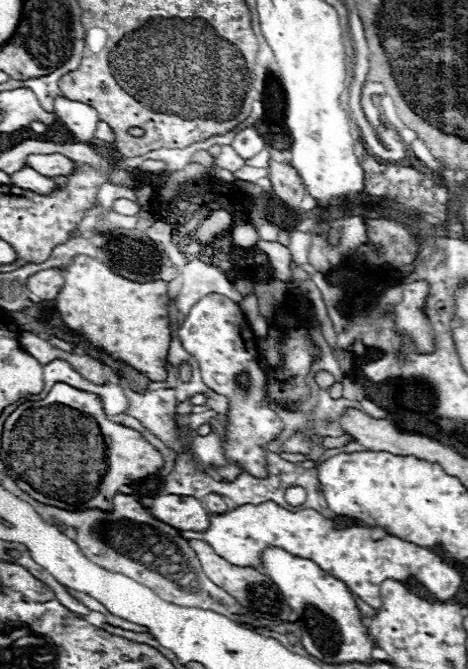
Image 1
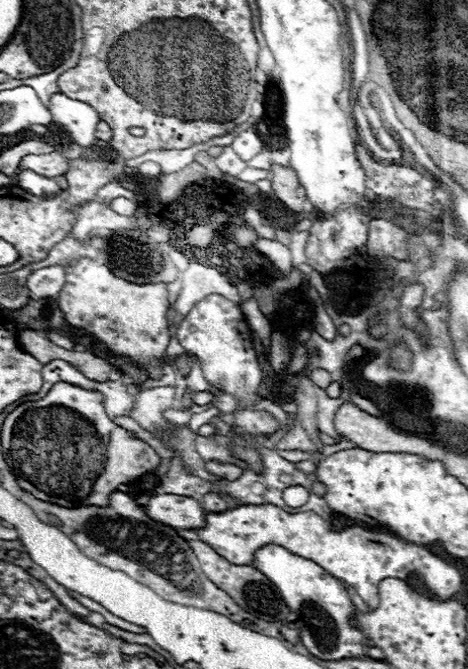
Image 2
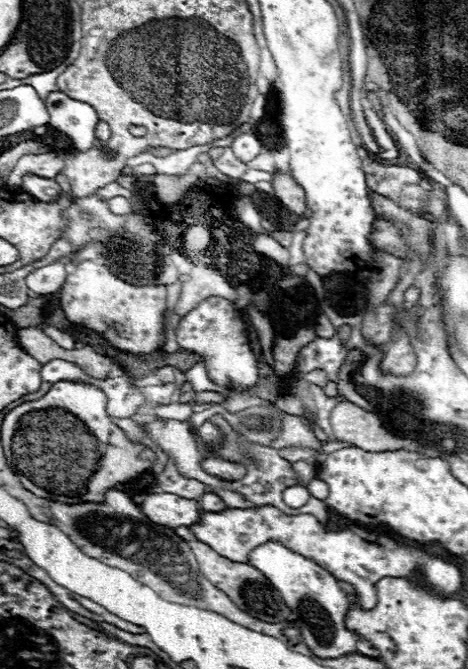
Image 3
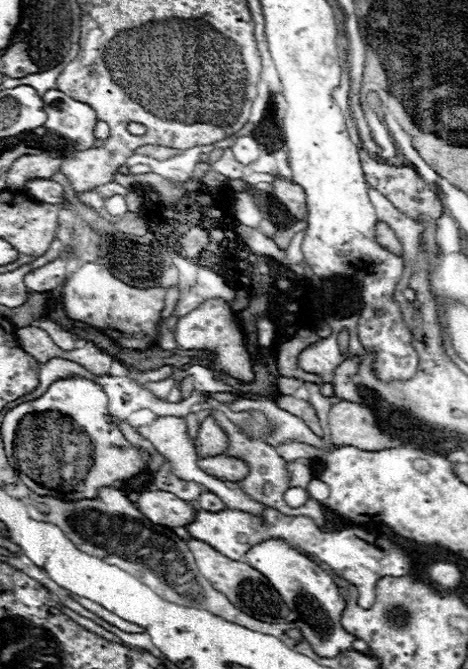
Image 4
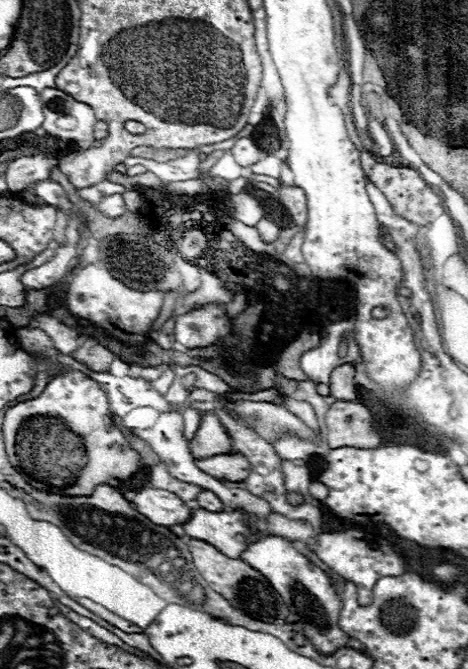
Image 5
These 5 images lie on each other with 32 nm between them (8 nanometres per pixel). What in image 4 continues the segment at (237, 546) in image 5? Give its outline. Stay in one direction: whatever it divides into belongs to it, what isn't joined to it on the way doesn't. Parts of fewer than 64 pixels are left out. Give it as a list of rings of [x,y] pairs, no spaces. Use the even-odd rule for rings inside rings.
[[[268,508],[262,518],[242,512],[242,510],[222,510],[222,512],[196,510],[194,522],[190,522],[186,526],[186,530],[192,538],[208,542],[214,550],[220,550],[220,554],[224,554],[232,560],[240,560],[240,562],[244,562],[244,554],[254,544],[258,544],[266,538],[282,538],[290,546],[302,548],[304,554],[316,556],[336,576],[354,584],[358,588],[358,594],[360,594],[358,604],[362,608],[368,608],[374,604],[374,586],[380,578],[404,576],[410,572],[410,566],[412,566],[412,558],[386,538],[370,536],[368,532],[360,532],[356,528],[342,530],[342,532],[322,532],[314,526],[314,522],[310,518],[304,518],[304,516],[290,518],[290,516],[280,514],[274,508]]]

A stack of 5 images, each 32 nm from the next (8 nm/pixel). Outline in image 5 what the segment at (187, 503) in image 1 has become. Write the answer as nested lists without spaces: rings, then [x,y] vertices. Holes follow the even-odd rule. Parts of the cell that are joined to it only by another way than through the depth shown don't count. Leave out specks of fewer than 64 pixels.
[[[140,488],[126,492],[124,498],[150,522],[158,526],[184,524],[190,518],[190,508],[172,492],[158,488]]]

